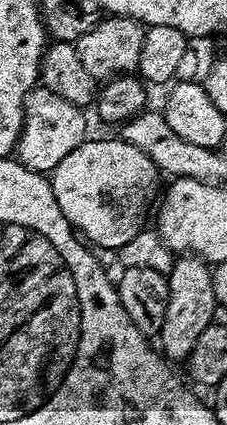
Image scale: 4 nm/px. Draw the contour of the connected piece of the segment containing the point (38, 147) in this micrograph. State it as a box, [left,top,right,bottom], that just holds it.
[17,87,88,175]

